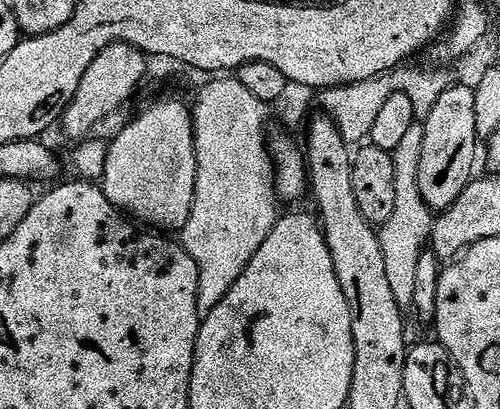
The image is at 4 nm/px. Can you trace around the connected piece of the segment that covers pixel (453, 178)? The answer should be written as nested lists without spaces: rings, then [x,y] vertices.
[[[455,83],[441,94],[424,121],[424,150],[420,154],[418,181],[424,202],[435,213],[443,212],[475,179],[474,163],[480,160],[480,141],[476,134],[476,94],[474,88]]]

